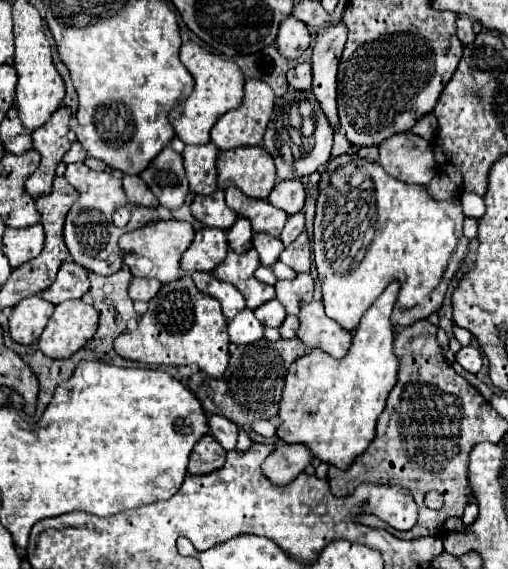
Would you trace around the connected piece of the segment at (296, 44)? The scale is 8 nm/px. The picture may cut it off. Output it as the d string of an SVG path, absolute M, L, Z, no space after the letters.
M288 16L282 22L276 44L278 44L278 52L284 58L288 58L288 60L300 58L308 50L310 42L312 42L312 36L310 36L310 30L304 22L300 22L294 16Z

